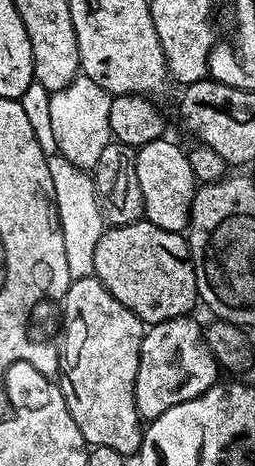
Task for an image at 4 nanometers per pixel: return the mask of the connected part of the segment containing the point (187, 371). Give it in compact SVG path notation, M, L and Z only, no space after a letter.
M194 317L169 319L153 324L140 345L140 365L136 369L136 409L138 417L149 421L168 413L172 405L200 397L220 379L220 368L206 344L203 324Z

